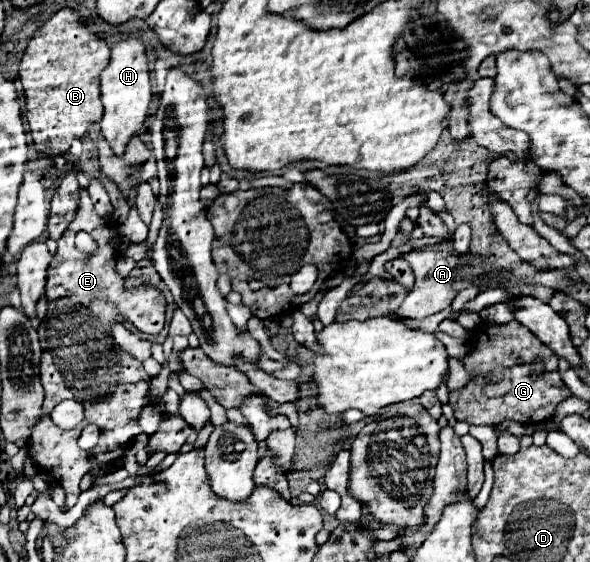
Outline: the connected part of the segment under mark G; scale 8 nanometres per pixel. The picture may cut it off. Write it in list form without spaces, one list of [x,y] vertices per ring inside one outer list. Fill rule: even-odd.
[[[517,320],[475,330],[471,348],[461,362],[471,378],[461,390],[449,392],[449,404],[455,410],[455,418],[469,424],[495,426],[503,420],[543,422],[553,416],[553,410],[561,400],[571,396],[557,372],[557,356]],[[481,382],[487,384],[481,386]]]

